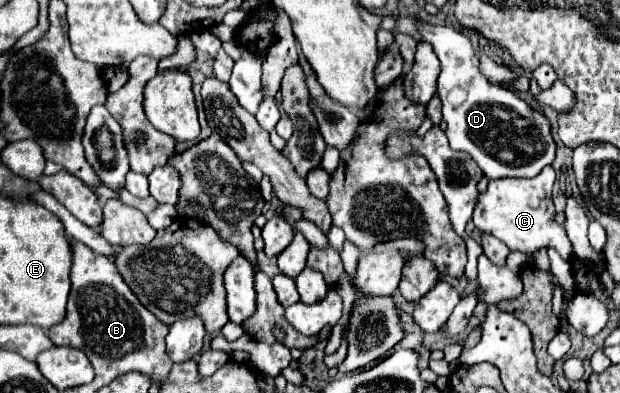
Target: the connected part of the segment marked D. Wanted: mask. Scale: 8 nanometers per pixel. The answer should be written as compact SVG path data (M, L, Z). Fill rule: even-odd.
M420 17L414 23L420 31L420 41L432 45L442 65L437 94L442 101L444 121L448 123L446 137L450 147L466 151L488 179L536 177L546 165L552 165L556 143L550 135L548 119L514 91L492 83L480 71L480 57L466 35L452 27L430 25ZM532 117L534 121L530 121Z

